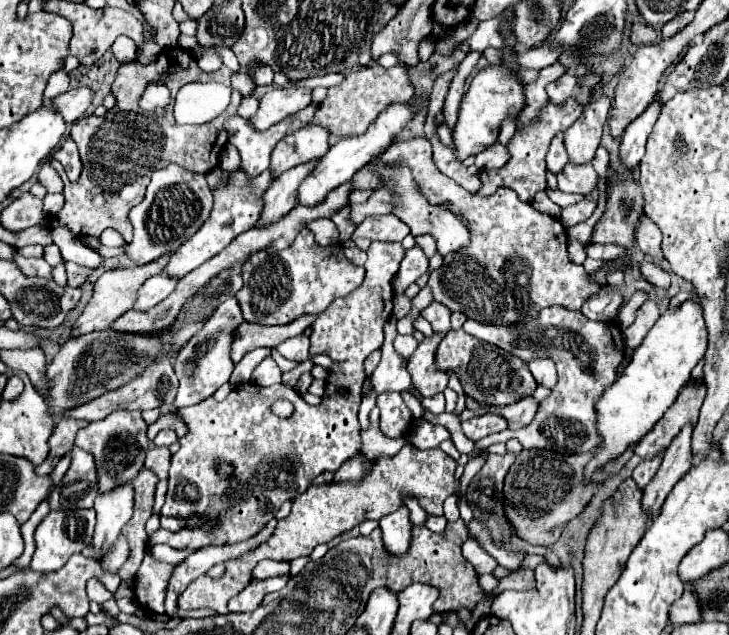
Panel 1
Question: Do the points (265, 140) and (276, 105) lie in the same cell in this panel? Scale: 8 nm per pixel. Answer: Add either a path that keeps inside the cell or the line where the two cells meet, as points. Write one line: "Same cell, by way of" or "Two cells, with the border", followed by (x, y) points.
Two cells, with the border (250, 119), (251, 124), (256, 129), (266, 130), (272, 127), (272, 125), (280, 123), (280, 121), (283, 121), (291, 114), (305, 109), (312, 102)

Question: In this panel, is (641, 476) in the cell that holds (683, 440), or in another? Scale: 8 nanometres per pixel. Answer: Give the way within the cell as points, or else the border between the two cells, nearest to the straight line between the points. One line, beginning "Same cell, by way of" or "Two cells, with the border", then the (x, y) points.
Two cells, with the border (643, 490), (658, 472), (663, 461), (664, 451)

